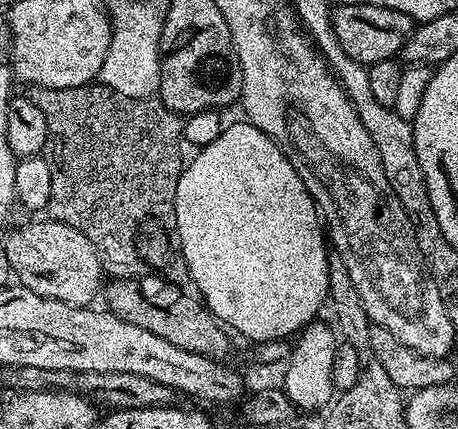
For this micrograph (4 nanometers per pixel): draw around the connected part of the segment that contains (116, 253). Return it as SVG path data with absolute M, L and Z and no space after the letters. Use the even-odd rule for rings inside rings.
M94 82L75 86L74 88L34 88L28 89L27 95L43 110L47 118L47 159L51 166L51 198L49 199L48 215L54 220L63 222L75 230L79 230L86 238L97 247L98 252L106 261L109 260L117 268L122 268L122 273L133 278L141 276L162 276L173 284L186 283L189 280L189 267L185 256L181 252L181 239L177 233L177 219L175 218L175 190L179 186L179 178L183 167L181 160L181 146L183 147L184 121L176 112L166 106L160 98L127 98L127 94L119 94L119 90L111 90L105 84Z

